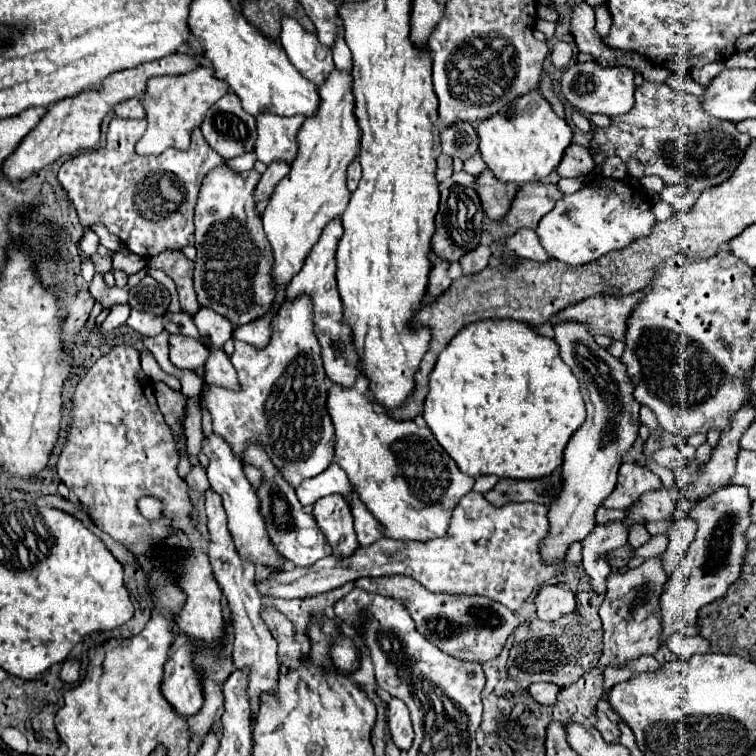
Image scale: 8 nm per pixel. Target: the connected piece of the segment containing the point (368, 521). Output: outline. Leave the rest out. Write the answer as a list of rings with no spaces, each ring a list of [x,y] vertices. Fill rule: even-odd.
[[[352,492],[350,500],[352,500],[352,516],[354,516],[354,528],[356,528],[356,534],[358,534],[358,542],[362,546],[368,546],[368,544],[376,542],[378,538],[382,538],[382,526],[364,508],[364,504],[360,502],[356,492]]]

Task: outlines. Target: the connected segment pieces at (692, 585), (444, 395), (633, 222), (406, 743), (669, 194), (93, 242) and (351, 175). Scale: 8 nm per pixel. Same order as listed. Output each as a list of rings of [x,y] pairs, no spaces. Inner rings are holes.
[[[724,486],[718,488],[714,494],[706,496],[690,516],[698,522],[696,538],[676,568],[676,572],[666,582],[666,590],[660,598],[662,610],[662,632],[660,644],[666,644],[668,638],[676,632],[682,632],[684,626],[694,624],[702,606],[722,598],[732,582],[740,578],[742,560],[746,556],[746,538],[744,532],[750,526],[750,498],[744,486]]]
[[[480,320],[480,322],[468,324],[466,328],[462,328],[458,332],[458,336],[452,338],[450,344],[440,352],[438,362],[436,362],[432,374],[430,374],[428,396],[426,396],[426,402],[424,402],[424,420],[426,420],[428,428],[432,430],[432,434],[436,436],[436,440],[440,442],[440,446],[450,454],[450,458],[458,464],[458,468],[464,474],[468,474],[472,478],[478,478],[482,474],[494,474],[498,478],[536,480],[536,478],[552,474],[558,466],[562,466],[564,448],[566,448],[568,440],[572,438],[572,434],[584,424],[586,408],[584,408],[584,400],[582,400],[582,394],[580,394],[580,388],[578,388],[578,380],[570,372],[570,368],[564,364],[564,360],[560,358],[558,344],[554,340],[536,334],[530,326],[524,326],[516,320]]]
[[[600,178],[574,194],[568,194],[556,202],[556,206],[540,220],[536,234],[542,248],[550,258],[562,260],[570,266],[580,266],[600,256],[624,248],[634,240],[648,236],[656,218],[652,204],[634,188],[620,180]]]
[[[392,698],[388,702],[386,716],[388,716],[388,728],[390,728],[390,734],[392,734],[392,742],[400,750],[408,750],[412,746],[412,740],[414,740],[414,730],[412,730],[408,706],[402,704],[402,700]]]
[[[674,184],[674,186],[666,186],[666,188],[660,192],[660,198],[662,198],[664,202],[668,202],[674,210],[678,210],[678,212],[688,212],[688,210],[694,206],[698,194],[690,192],[690,190],[684,188],[682,184]]]
[[[86,228],[84,236],[82,236],[82,242],[80,242],[80,250],[86,256],[92,256],[92,254],[96,254],[96,248],[98,248],[98,236],[90,228]]]
[[[354,160],[352,164],[350,164],[350,168],[348,168],[348,190],[350,192],[354,192],[356,190],[356,186],[358,186],[358,182],[360,182],[360,162],[358,160]]]

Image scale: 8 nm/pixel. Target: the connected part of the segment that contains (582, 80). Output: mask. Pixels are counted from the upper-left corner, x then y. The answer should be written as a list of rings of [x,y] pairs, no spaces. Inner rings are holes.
[[[576,62],[562,72],[560,94],[582,114],[626,114],[634,106],[634,70],[624,66],[600,68],[596,62]]]

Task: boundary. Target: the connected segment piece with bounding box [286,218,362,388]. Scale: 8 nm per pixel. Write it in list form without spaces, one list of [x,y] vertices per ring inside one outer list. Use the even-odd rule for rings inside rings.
[[[340,218],[332,220],[320,240],[316,242],[316,248],[308,254],[308,260],[304,260],[304,268],[294,276],[294,280],[288,282],[286,286],[286,300],[294,300],[298,296],[308,296],[312,302],[312,312],[314,312],[314,328],[316,328],[316,338],[320,338],[320,350],[322,350],[322,360],[324,360],[324,370],[326,376],[332,384],[338,384],[342,388],[352,388],[356,384],[356,378],[362,374],[358,368],[358,354],[352,344],[352,332],[350,328],[342,322],[342,304],[340,304],[340,294],[336,288],[336,244],[342,236],[342,224]]]

